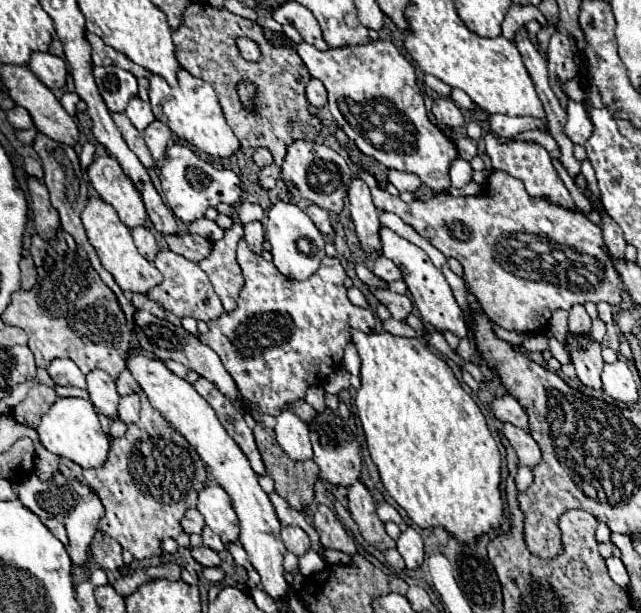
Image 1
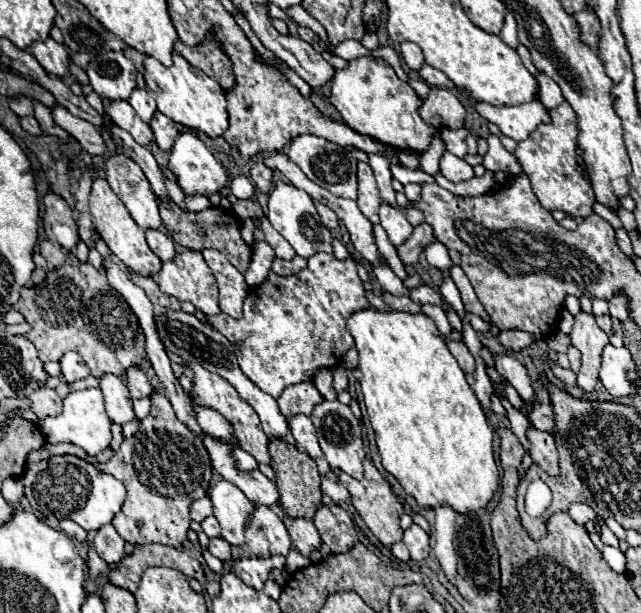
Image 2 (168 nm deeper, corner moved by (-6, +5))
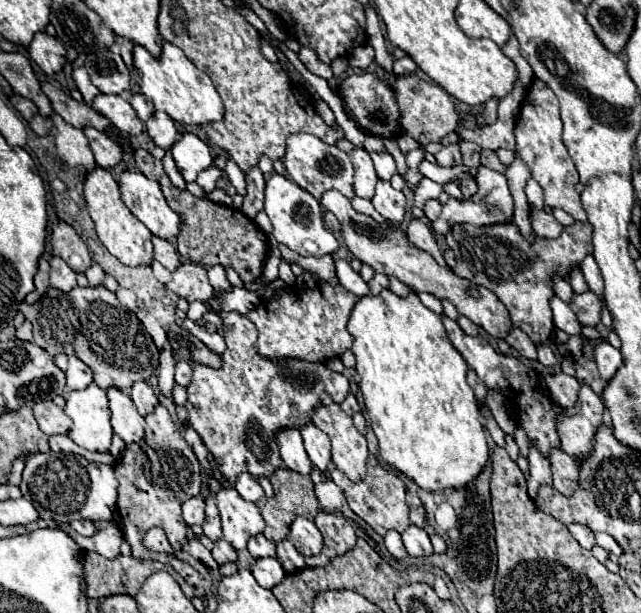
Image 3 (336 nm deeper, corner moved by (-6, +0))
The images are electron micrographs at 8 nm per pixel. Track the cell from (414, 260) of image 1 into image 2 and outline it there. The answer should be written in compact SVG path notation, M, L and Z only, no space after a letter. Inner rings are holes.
M382 202L380 206L380 222L384 226L384 230L388 232L388 238L394 246L404 244L404 240L412 234L412 224L406 220L404 212L398 206L390 206L386 202Z

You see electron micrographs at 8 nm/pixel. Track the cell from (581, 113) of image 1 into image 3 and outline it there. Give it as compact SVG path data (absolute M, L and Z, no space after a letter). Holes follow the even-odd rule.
M406 55L402 59L396 59L394 61L394 73L400 77L400 75L410 75L410 73L416 73L418 71L418 65Z

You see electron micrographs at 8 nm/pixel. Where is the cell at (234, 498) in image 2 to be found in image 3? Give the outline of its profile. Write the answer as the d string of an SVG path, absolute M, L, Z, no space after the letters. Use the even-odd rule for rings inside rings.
M220 489L216 493L216 505L222 517L224 539L236 549L246 549L250 537L264 531L264 519L256 503L240 497L236 489Z

